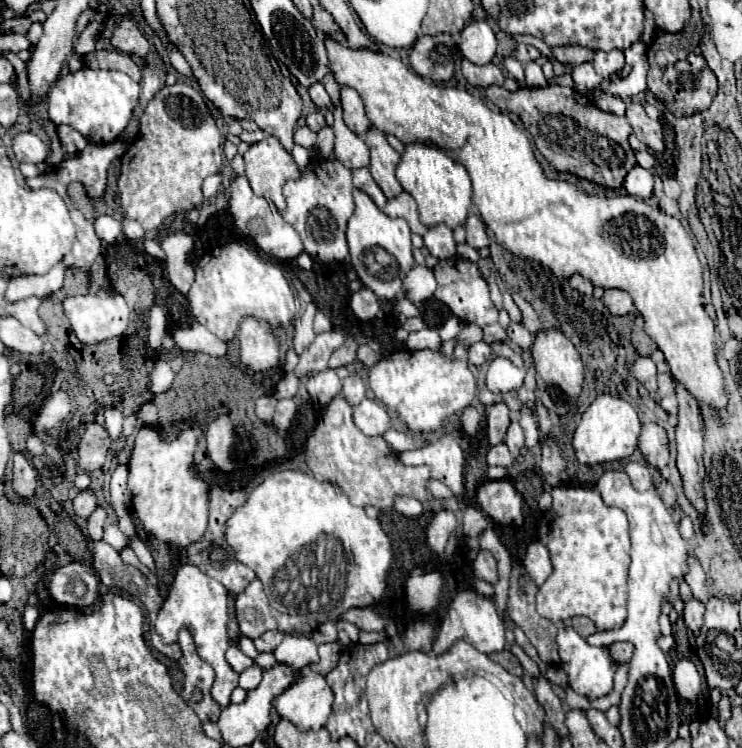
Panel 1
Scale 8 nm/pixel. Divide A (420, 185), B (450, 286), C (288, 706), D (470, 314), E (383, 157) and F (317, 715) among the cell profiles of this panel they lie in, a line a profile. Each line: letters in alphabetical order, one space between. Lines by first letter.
A
B D
C F
E

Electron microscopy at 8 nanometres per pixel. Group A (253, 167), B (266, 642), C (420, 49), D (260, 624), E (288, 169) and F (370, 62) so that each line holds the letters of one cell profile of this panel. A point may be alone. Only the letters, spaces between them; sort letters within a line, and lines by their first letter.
A E
B
C
D
F

